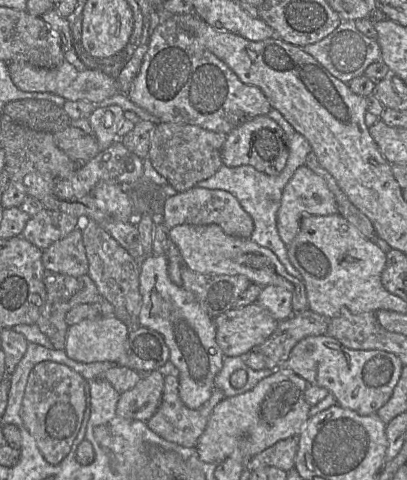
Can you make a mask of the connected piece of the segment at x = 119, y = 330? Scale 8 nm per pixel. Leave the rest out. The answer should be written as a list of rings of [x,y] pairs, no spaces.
[[[98,316],[69,326],[65,353],[80,363],[117,364],[126,353],[131,329],[117,317]]]

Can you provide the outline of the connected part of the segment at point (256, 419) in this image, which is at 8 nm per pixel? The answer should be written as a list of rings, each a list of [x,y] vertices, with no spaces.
[[[281,367],[251,390],[225,397],[213,409],[206,429],[198,439],[196,450],[199,459],[220,464],[234,453],[239,443],[240,452],[247,462],[280,440],[298,437],[311,417],[311,406],[304,395],[308,385],[306,380]]]

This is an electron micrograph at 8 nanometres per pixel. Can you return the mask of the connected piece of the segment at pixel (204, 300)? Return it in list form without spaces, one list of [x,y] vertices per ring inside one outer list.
[[[186,265],[182,269],[182,287],[190,291],[203,309],[212,317],[233,309],[240,294],[252,283],[243,275],[208,275],[190,270]]]

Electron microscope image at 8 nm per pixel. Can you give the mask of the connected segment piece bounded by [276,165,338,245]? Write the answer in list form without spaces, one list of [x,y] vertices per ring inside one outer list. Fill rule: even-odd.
[[[305,165],[299,167],[284,187],[276,226],[281,240],[288,245],[297,235],[304,216],[327,216],[338,213],[337,204],[325,180]]]

